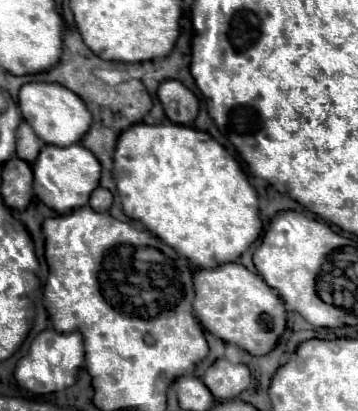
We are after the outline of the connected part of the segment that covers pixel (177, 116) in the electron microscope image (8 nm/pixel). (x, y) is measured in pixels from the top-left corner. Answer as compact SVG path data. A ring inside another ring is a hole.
M172 79L162 81L158 87L158 97L166 111L166 117L172 123L178 123L178 125L194 123L198 115L198 99L180 81L172 81Z

